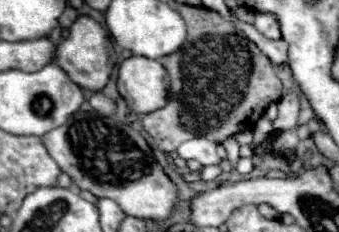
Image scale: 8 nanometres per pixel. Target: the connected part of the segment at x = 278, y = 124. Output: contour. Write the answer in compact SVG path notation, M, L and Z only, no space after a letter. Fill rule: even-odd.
M285 94L279 102L277 102L277 108L279 108L279 114L277 118L271 122L273 124L273 132L271 134L277 134L281 130L291 130L297 126L297 116L299 116L299 100L295 94Z

